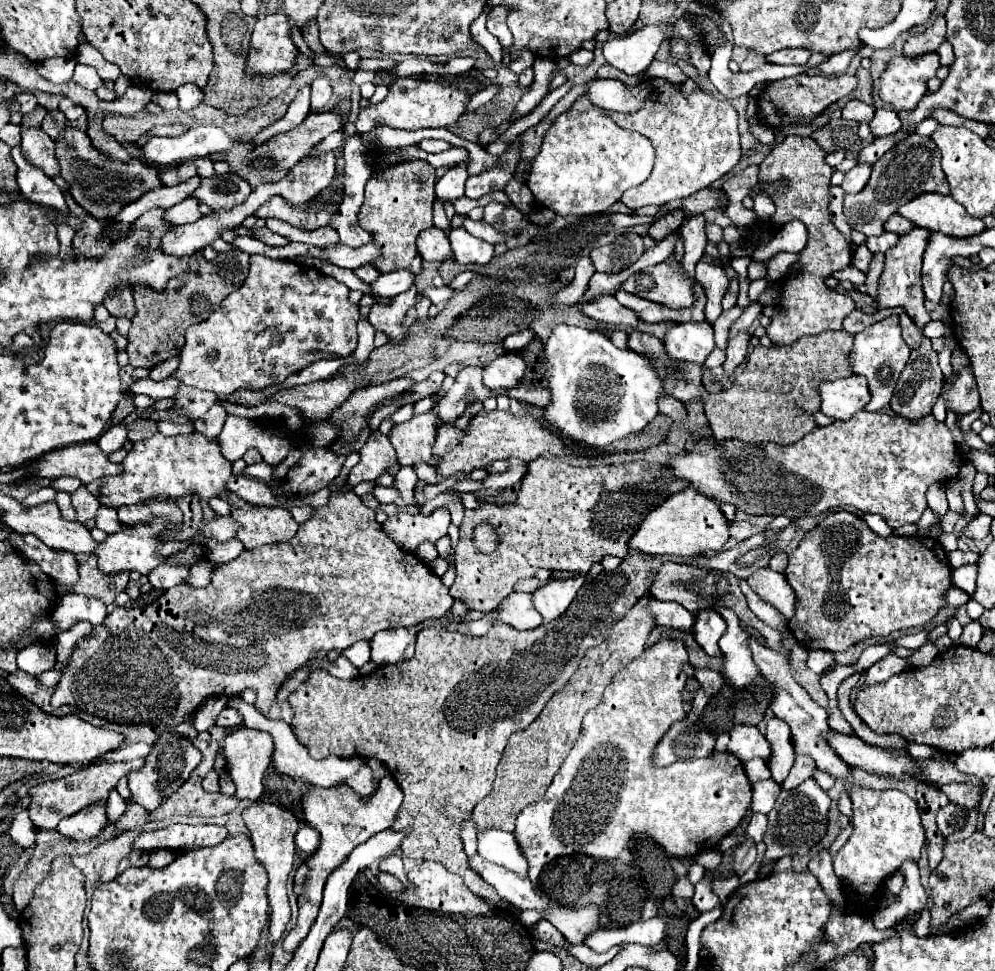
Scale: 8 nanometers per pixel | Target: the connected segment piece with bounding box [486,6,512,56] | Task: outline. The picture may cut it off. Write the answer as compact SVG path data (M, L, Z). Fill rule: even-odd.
M496 6L488 12L488 20L486 20L486 28L490 30L490 34L494 34L498 38L498 42L504 48L504 54L510 54L510 44L512 44L512 34L506 26L506 16L508 16L508 8L506 6Z

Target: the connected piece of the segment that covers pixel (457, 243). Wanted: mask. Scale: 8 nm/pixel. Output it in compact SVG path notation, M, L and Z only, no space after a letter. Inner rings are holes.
M454 228L450 232L450 244L452 244L452 252L454 252L454 256L460 264L484 266L494 256L494 246L492 244L470 236L464 228Z

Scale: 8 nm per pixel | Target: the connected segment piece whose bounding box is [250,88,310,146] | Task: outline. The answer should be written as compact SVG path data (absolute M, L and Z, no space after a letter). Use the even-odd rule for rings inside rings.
M302 88L302 90L296 94L296 98L290 102L286 116L284 116L282 120L278 120L278 122L270 124L268 128L262 128L262 130L250 140L250 144L252 144L252 146L266 144L266 142L270 142L272 138L276 138L278 134L296 128L296 126L302 124L304 118L308 116L308 106L310 106L310 88Z

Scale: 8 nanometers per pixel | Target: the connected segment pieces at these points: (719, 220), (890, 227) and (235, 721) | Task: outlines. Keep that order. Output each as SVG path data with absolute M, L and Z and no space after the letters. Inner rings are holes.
M707 210L703 215L705 216L706 221L709 223L718 224L722 228L726 228L727 226L732 225L731 219L728 218L725 213L720 210Z
M898 214L890 216L890 218L886 220L886 224L884 224L884 230L894 232L894 234L898 234L898 236L910 232L912 228L914 228L914 224L910 224L910 220L906 220L904 216L898 216Z
M226 706L218 718L216 718L216 724L222 726L222 728L234 728L234 726L242 726L242 716L238 714L238 710Z

